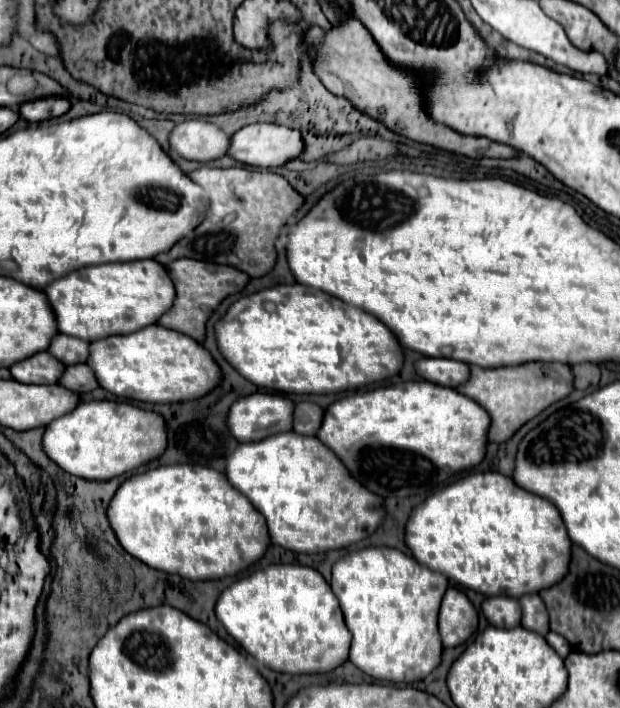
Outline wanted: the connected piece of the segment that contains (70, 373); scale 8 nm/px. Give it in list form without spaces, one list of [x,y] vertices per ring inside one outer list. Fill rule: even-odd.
[[[84,363],[64,367],[64,373],[62,373],[58,385],[66,387],[74,393],[88,393],[98,387],[98,383],[94,381],[94,375],[90,373],[90,367],[86,367]]]

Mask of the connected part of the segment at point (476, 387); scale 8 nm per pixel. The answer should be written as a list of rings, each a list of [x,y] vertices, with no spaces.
[[[532,361],[522,363],[514,367],[496,367],[496,369],[484,369],[478,365],[470,365],[470,377],[464,385],[456,387],[462,395],[468,395],[478,405],[482,405],[490,415],[490,429],[488,429],[488,441],[502,443],[514,435],[516,429],[520,429],[528,419],[544,411],[554,401],[566,397],[572,391],[572,373],[568,365],[562,363],[550,363],[552,377],[548,375],[548,363],[546,361]]]

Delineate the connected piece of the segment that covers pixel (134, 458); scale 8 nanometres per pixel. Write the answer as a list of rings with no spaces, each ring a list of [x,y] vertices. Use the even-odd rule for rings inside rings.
[[[82,401],[70,413],[46,425],[42,449],[62,471],[94,481],[106,481],[158,457],[166,447],[162,417],[118,401]]]

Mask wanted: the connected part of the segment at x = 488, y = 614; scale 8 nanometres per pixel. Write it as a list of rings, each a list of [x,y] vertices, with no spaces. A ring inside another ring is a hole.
[[[504,595],[484,599],[482,601],[482,613],[490,625],[506,627],[506,629],[514,627],[514,623],[520,625],[520,617],[522,617],[522,613],[518,609],[518,599],[504,597]]]

